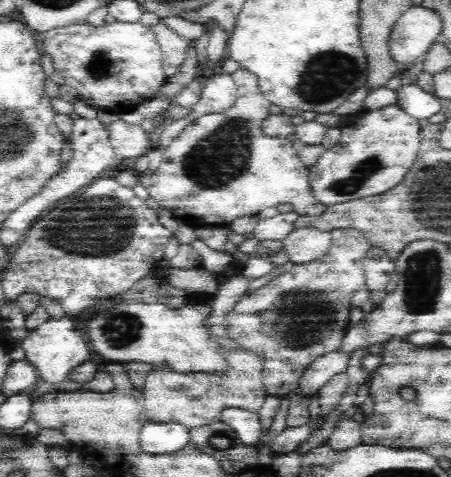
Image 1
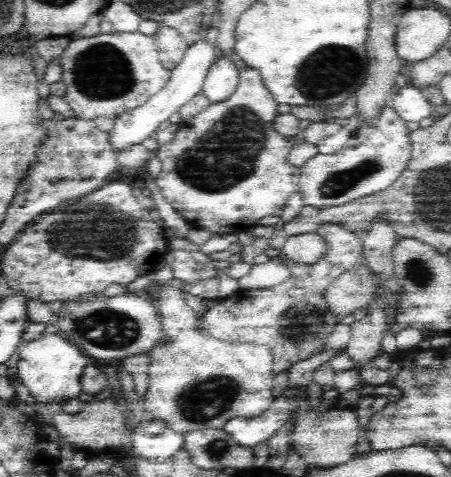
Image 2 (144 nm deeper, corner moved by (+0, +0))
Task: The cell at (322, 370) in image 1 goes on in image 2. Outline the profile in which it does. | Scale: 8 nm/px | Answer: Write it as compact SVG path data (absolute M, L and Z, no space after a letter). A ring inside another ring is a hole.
M282 396L276 398L276 402L272 404L270 410L266 410L264 414L246 420L246 418L234 418L226 424L226 432L228 436L240 444L242 448L258 448L260 444L268 444L268 440L286 426L286 420L292 412L294 404Z

